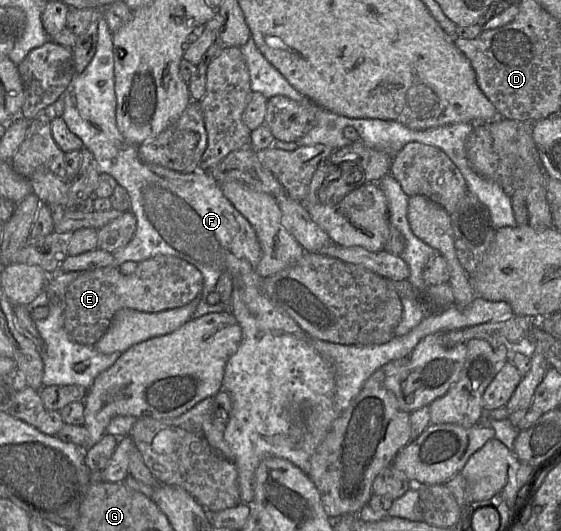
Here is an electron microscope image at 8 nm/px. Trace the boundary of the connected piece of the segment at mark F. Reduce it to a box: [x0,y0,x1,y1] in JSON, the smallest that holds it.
[44,17,515,504]

